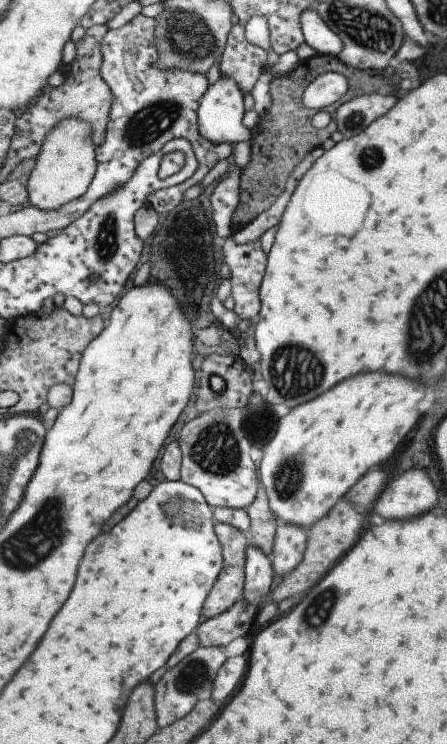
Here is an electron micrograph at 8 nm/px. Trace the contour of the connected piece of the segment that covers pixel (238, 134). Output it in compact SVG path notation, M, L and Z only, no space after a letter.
M221 75L216 83L213 83L206 96L200 102L198 110L198 123L200 133L205 139L213 142L230 142L232 144L251 140L253 131L245 124L247 107L244 101L244 92L236 78Z

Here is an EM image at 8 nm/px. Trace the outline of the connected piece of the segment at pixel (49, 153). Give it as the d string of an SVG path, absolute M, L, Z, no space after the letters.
M79 117L59 121L36 158L37 162L28 182L31 204L54 211L87 192L98 170L97 146L93 133L94 128L90 122Z

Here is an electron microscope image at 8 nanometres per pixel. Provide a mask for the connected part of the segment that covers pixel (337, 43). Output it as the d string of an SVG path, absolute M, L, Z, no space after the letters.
M309 9L302 16L302 29L306 35L306 42L318 54L333 55L341 52L343 41L341 37L327 26L317 10Z

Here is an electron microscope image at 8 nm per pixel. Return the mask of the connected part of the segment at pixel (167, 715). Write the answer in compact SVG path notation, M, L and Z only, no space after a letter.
M200 646L195 652L187 655L177 666L165 672L155 684L159 728L165 728L186 717L202 699L212 698L215 679L228 658L225 647Z

